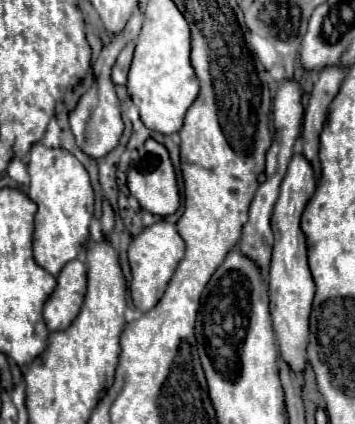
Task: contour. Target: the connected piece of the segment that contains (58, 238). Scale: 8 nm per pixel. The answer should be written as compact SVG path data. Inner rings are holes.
M34 144L28 154L28 198L38 206L34 218L34 260L58 276L58 270L78 256L88 242L88 226L94 214L94 190L84 166L68 150Z

